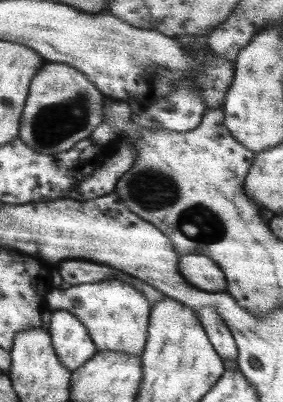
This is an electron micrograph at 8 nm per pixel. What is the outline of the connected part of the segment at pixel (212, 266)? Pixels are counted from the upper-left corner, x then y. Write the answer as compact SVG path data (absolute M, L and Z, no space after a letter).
M184 254L181 261L182 275L195 287L208 292L226 291L227 279L215 259L205 254Z

